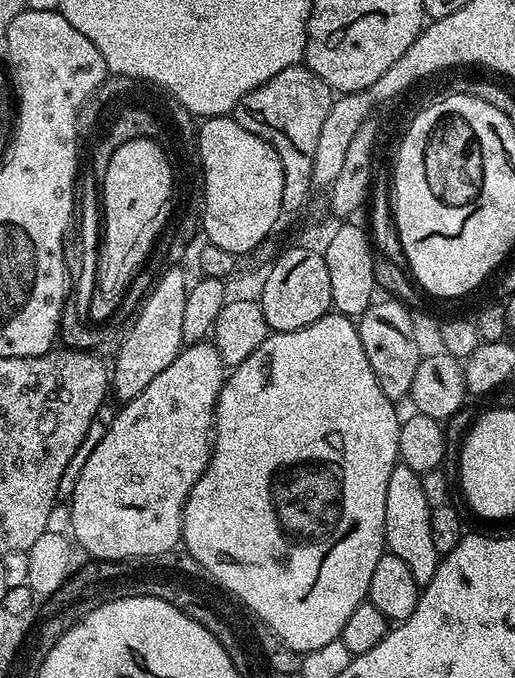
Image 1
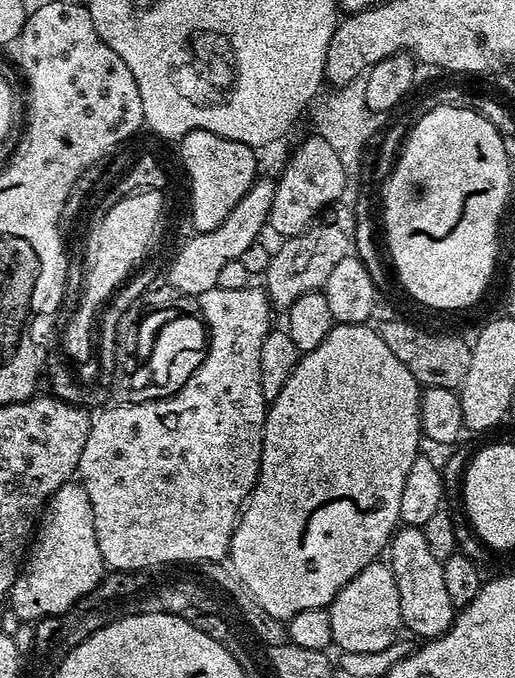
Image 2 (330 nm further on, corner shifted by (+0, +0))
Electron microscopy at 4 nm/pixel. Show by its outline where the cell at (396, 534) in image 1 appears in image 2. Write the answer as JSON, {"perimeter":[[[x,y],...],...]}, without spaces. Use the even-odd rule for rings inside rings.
{"perimeter":[[[397,527],[386,549],[386,560],[398,582],[403,627],[407,631],[409,628],[413,637],[441,636],[452,625],[454,609],[450,602],[450,593],[446,590],[446,582],[442,579],[442,561],[434,558],[433,552],[430,551],[423,527]]]}

